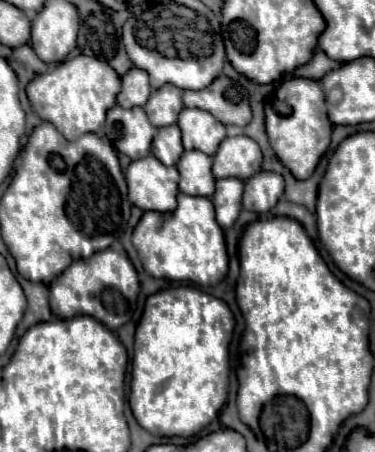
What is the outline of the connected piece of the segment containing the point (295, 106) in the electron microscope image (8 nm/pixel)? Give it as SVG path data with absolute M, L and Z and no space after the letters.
M290 78L278 86L276 98L284 100L292 112L284 116L284 114L278 114L274 108L270 108L270 104L265 105L266 134L268 134L270 146L274 148L280 162L298 180L306 180L312 176L320 156L326 152L330 144L330 134L332 134L332 122L328 120L328 114L326 114L322 86L318 80Z

